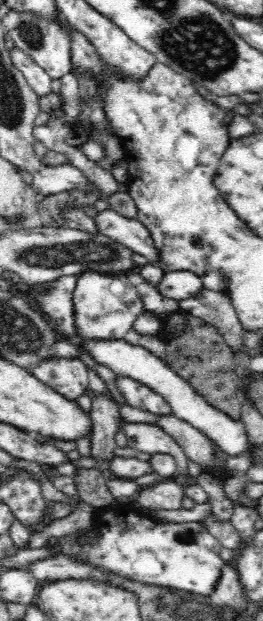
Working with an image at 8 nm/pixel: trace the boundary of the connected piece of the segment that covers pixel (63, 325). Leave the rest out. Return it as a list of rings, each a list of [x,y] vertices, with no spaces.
[[[80,275],[58,278],[54,290],[46,298],[37,298],[35,294],[28,292],[28,296],[32,300],[36,300],[36,304],[40,306],[40,309],[48,314],[61,338],[68,338],[70,340],[73,323],[71,294],[79,278]]]

